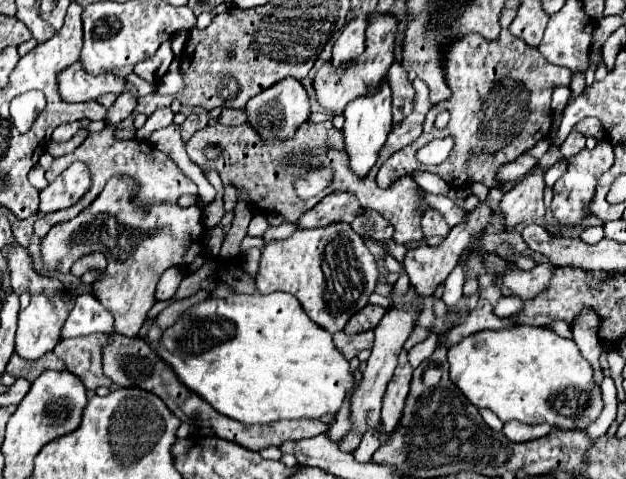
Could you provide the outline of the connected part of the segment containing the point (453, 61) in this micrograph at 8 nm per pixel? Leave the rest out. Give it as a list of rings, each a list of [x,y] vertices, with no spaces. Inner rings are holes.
[[[501,31],[499,41],[495,41],[495,43],[487,43],[485,39],[477,39],[477,35],[467,35],[467,39],[461,39],[459,43],[453,43],[451,47],[447,47],[447,51],[445,51],[445,77],[447,77],[447,85],[453,91],[453,97],[447,103],[433,105],[433,109],[427,113],[421,137],[415,143],[411,143],[411,147],[397,151],[391,159],[387,159],[387,163],[381,165],[379,175],[377,175],[379,187],[387,189],[393,181],[397,181],[405,175],[411,177],[417,171],[437,173],[451,187],[463,187],[467,183],[483,183],[489,189],[491,187],[503,187],[503,181],[497,179],[497,169],[505,163],[515,161],[519,155],[529,151],[539,139],[545,139],[549,135],[549,129],[551,129],[551,107],[549,107],[551,93],[557,85],[569,85],[571,83],[571,71],[567,71],[565,67],[555,67],[555,65],[547,63],[547,59],[543,59],[543,55],[539,53],[537,47],[527,47],[521,39],[515,39],[509,31]],[[439,111],[451,113],[451,119],[449,119],[447,127],[443,127],[443,129],[437,129],[433,125]],[[441,137],[453,137],[455,139],[455,147],[449,153],[447,161],[441,165],[435,165],[435,167],[427,167],[427,165],[419,163],[415,153],[423,145],[427,145],[429,141],[441,139]]]

